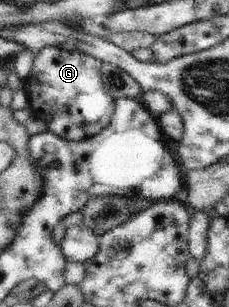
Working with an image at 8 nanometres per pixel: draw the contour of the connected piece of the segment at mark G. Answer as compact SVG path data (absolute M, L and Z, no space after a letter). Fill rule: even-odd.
M43 47L32 65L31 75L24 79L29 107L33 115L43 119L48 131L67 141L81 141L97 135L111 123L115 100L105 89L101 65L93 55L83 51L67 51L61 47Z

